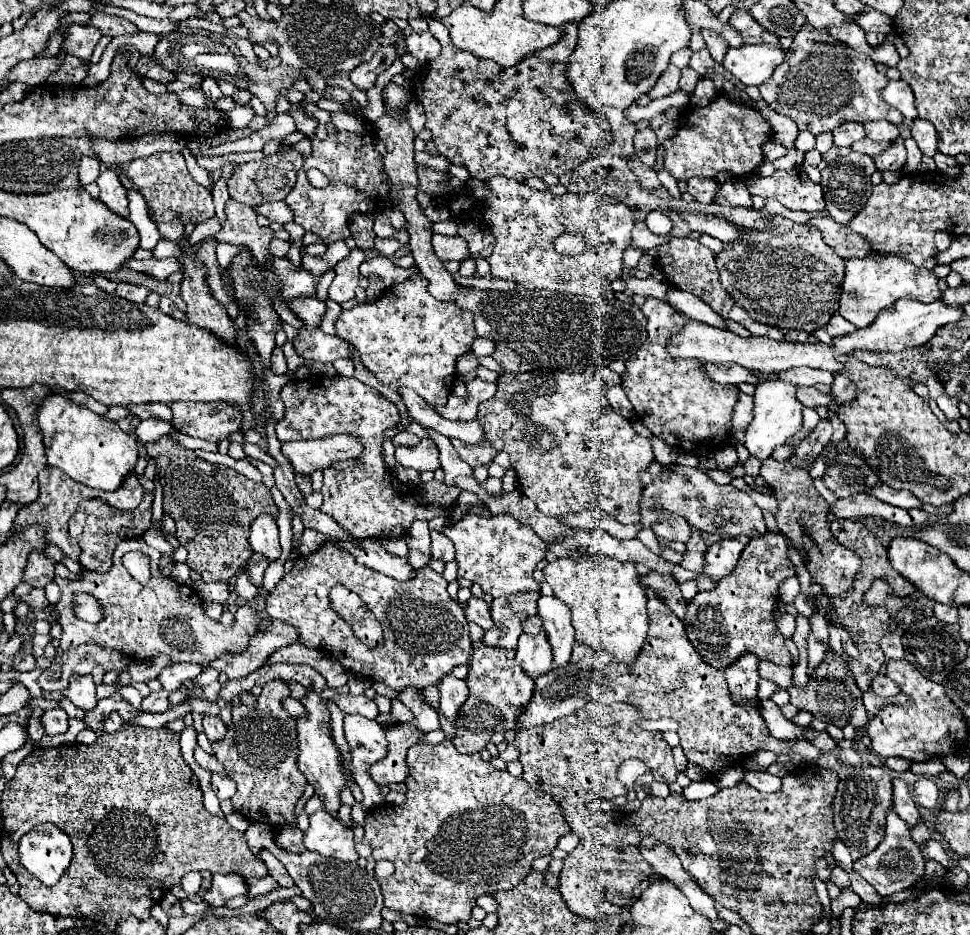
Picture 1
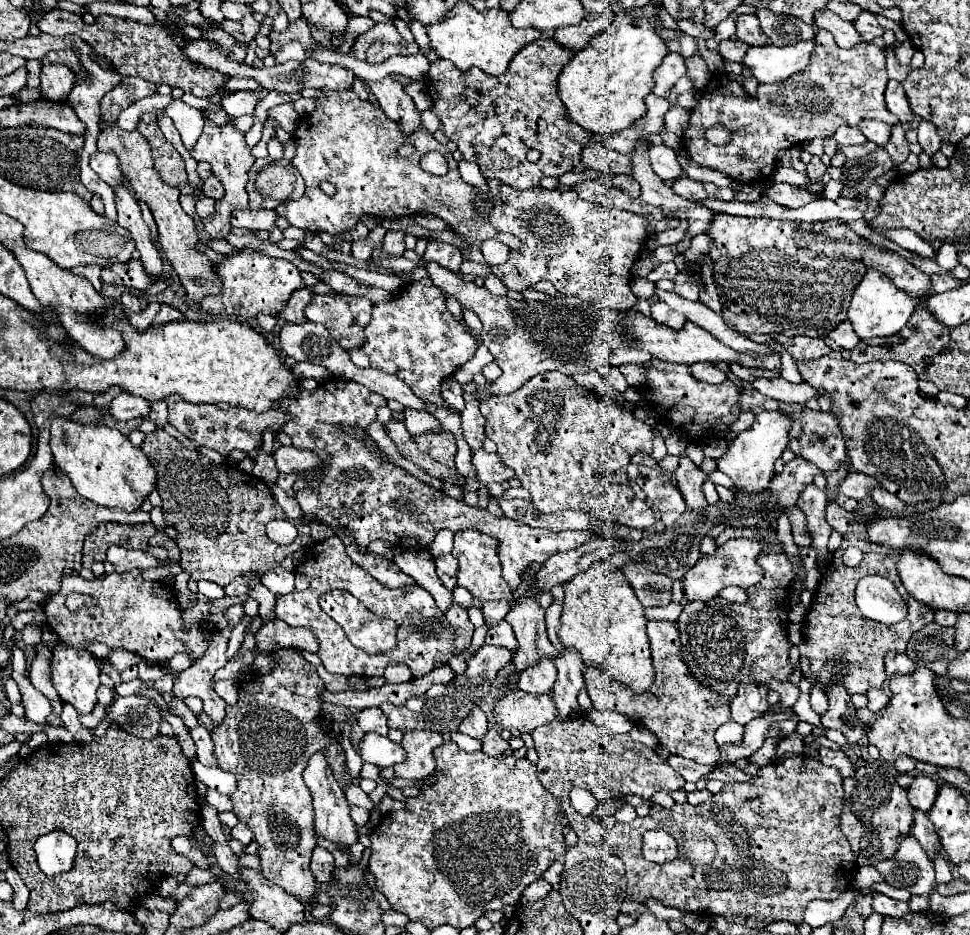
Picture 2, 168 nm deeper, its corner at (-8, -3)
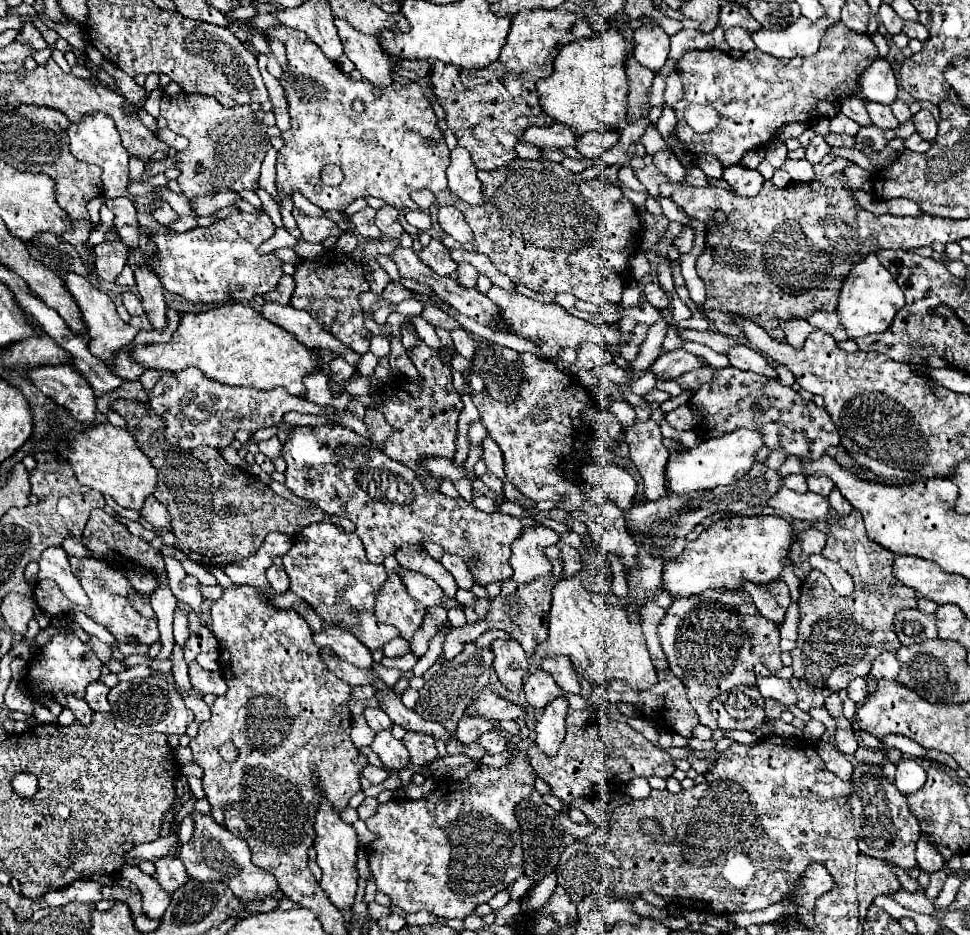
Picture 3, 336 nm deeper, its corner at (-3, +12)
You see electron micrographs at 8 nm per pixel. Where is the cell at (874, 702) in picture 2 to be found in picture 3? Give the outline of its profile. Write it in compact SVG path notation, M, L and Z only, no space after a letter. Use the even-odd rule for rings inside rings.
M854 678L850 684L848 684L848 698L856 704L862 704L868 696L868 684L864 678Z

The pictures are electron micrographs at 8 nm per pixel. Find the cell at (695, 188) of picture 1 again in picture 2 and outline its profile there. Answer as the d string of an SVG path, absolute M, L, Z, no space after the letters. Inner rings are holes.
M681 177L673 191L685 199L691 199L691 201L703 201L707 199L707 193L705 193L705 187L699 183L699 181L691 181L689 177Z

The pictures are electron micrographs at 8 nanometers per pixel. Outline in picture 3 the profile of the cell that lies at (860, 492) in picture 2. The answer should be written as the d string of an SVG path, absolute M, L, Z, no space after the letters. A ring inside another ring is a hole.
M808 476L806 482L808 482L808 490L814 492L814 494L820 494L820 496L828 496L832 492L832 488L834 488L834 484L826 476L820 476L820 478Z

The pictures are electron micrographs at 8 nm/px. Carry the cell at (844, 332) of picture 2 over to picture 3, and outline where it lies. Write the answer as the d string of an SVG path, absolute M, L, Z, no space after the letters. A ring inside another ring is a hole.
M814 312L814 314L808 316L806 320L808 320L812 326L816 326L818 330L832 334L836 342L846 340L846 332L842 330L842 324L840 324L836 312L832 312L832 314L828 314L828 312Z

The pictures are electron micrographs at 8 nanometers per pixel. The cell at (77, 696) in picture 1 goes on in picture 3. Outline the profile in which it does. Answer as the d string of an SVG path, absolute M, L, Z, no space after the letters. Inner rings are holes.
M56 634L44 648L38 648L32 656L32 660L28 662L26 668L26 688L32 692L32 682L38 684L40 694L50 694L50 692L64 692L74 694L78 698L84 698L86 686L90 682L100 680L100 670L102 670L102 662L98 660L98 656L74 634Z

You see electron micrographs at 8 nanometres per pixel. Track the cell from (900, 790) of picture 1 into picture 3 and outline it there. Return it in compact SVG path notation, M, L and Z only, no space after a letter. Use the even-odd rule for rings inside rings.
M920 836L918 844L916 844L916 858L918 858L918 868L928 874L944 868L944 858L938 856L934 846L930 846L930 842L924 840L924 836Z

